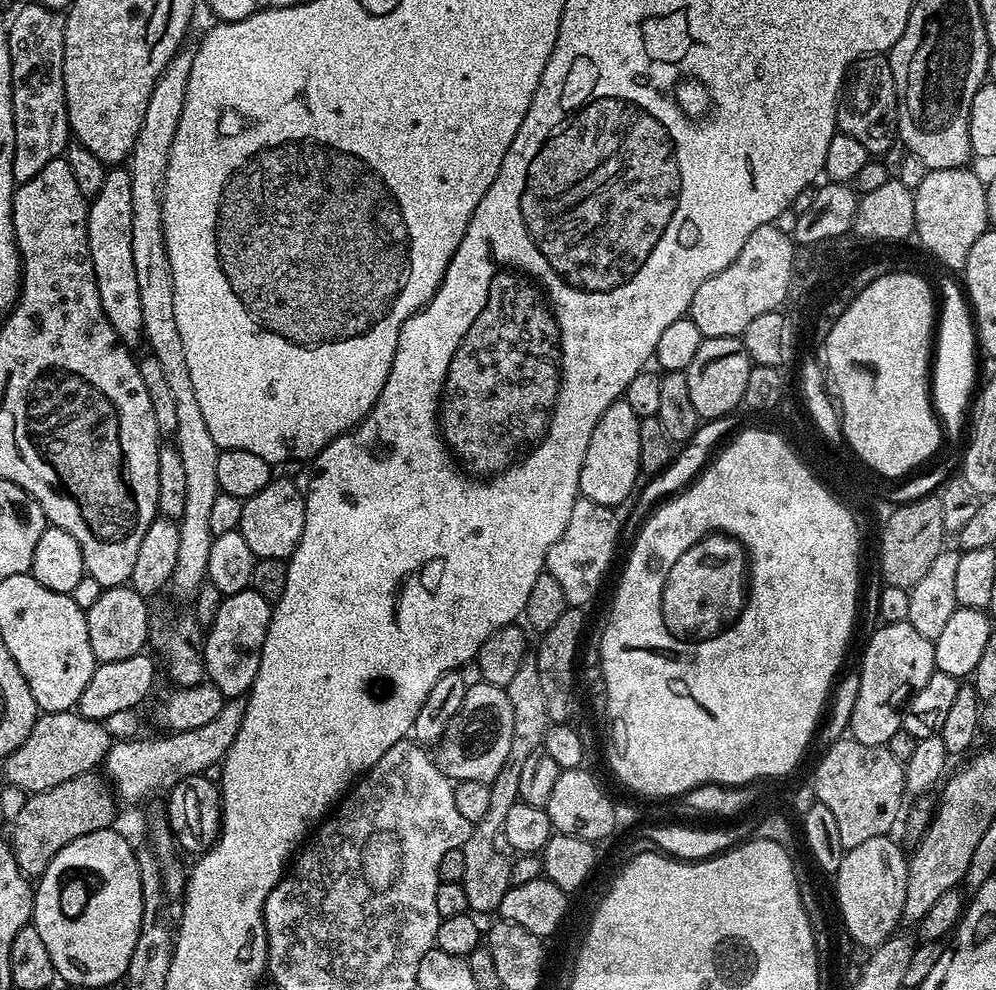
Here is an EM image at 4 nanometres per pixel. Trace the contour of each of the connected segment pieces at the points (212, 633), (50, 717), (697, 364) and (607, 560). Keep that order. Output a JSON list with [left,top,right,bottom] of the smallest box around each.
[[204,590,274,698],[3,711,113,794],[686,336,753,421],[545,498,620,609]]

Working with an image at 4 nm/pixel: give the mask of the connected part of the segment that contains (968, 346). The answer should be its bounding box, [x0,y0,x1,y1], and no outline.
[930,280,978,432]

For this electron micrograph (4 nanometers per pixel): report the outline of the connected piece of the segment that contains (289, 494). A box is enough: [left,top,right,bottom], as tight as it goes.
[239,478,306,561]

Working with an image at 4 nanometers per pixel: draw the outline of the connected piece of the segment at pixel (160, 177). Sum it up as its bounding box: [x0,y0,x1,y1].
[126,46,222,597]

